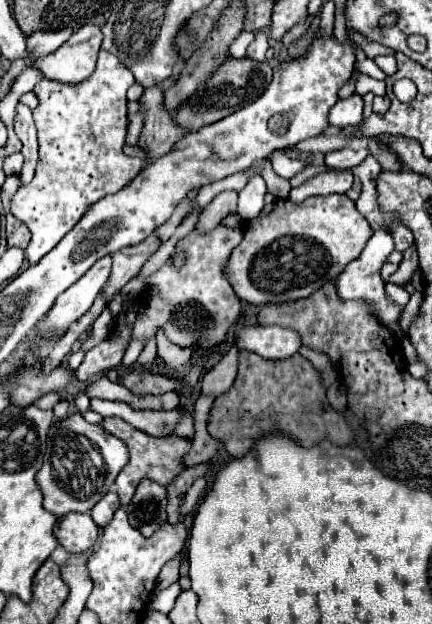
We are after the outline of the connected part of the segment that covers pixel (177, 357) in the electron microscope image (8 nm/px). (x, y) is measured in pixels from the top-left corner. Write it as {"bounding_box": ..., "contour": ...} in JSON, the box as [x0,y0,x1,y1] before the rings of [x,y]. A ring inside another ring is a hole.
{"bounding_box":[156,330,196,373],"contour":[[[163,330],[156,333],[157,355],[164,360],[170,373],[176,372],[183,366],[190,363],[196,346],[189,348],[181,348],[173,344],[164,334]]]}

